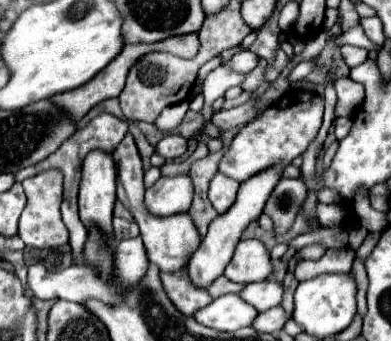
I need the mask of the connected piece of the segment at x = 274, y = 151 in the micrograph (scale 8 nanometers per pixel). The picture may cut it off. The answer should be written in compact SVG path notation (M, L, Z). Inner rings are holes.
M308 90L286 92L276 104L272 104L272 108L268 108L264 114L260 114L260 118L252 120L236 134L230 148L220 160L218 170L238 182L244 182L250 176L278 162L290 164L316 138L322 126L323 115L324 100L316 92L308 92Z

